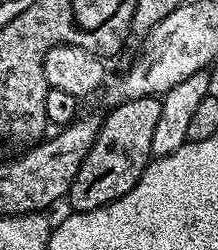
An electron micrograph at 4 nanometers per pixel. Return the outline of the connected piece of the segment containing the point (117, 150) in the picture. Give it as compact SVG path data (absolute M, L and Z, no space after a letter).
M159 96L122 101L112 107L108 115L106 114L103 118L97 138L94 139L89 154L82 159L81 167L78 169L77 175L74 176L68 192L67 204L72 204L71 208L75 212L85 213L91 209L114 203L119 197L126 195L126 191L130 191L130 187L134 187L134 183L138 183L142 171L147 167L149 161L153 160L150 142L154 140L154 127L158 124L161 115L162 107Z

